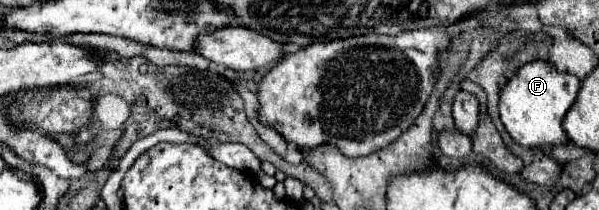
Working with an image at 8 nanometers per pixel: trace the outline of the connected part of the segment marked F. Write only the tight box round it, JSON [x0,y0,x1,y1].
[498,59,580,149]

